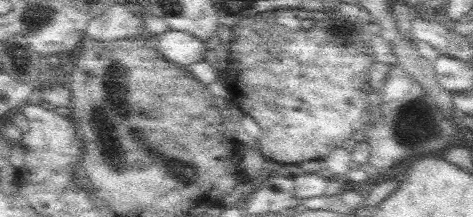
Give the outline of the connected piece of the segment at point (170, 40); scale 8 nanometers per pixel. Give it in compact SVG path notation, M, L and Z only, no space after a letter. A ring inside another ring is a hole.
M169 28L154 40L162 55L179 66L189 67L210 57L206 42L187 31Z

